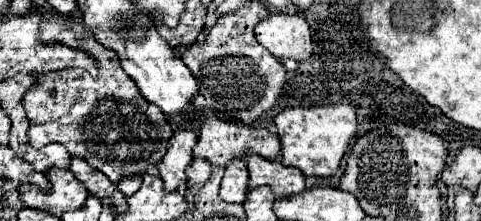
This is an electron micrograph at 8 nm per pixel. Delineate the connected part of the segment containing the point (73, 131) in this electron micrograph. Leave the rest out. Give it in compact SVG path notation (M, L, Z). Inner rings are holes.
M50 19L42 23L42 41L60 41L68 47L90 43L90 53L98 61L100 73L92 77L82 69L62 69L38 77L34 87L22 97L22 105L30 119L30 145L38 149L48 143L62 143L72 157L86 159L114 183L122 177L142 175L150 165L158 165L166 155L166 145L174 131L162 109L148 103L136 83L124 73L118 55L100 45L94 37L74 39L66 27L58 27L58 23Z

